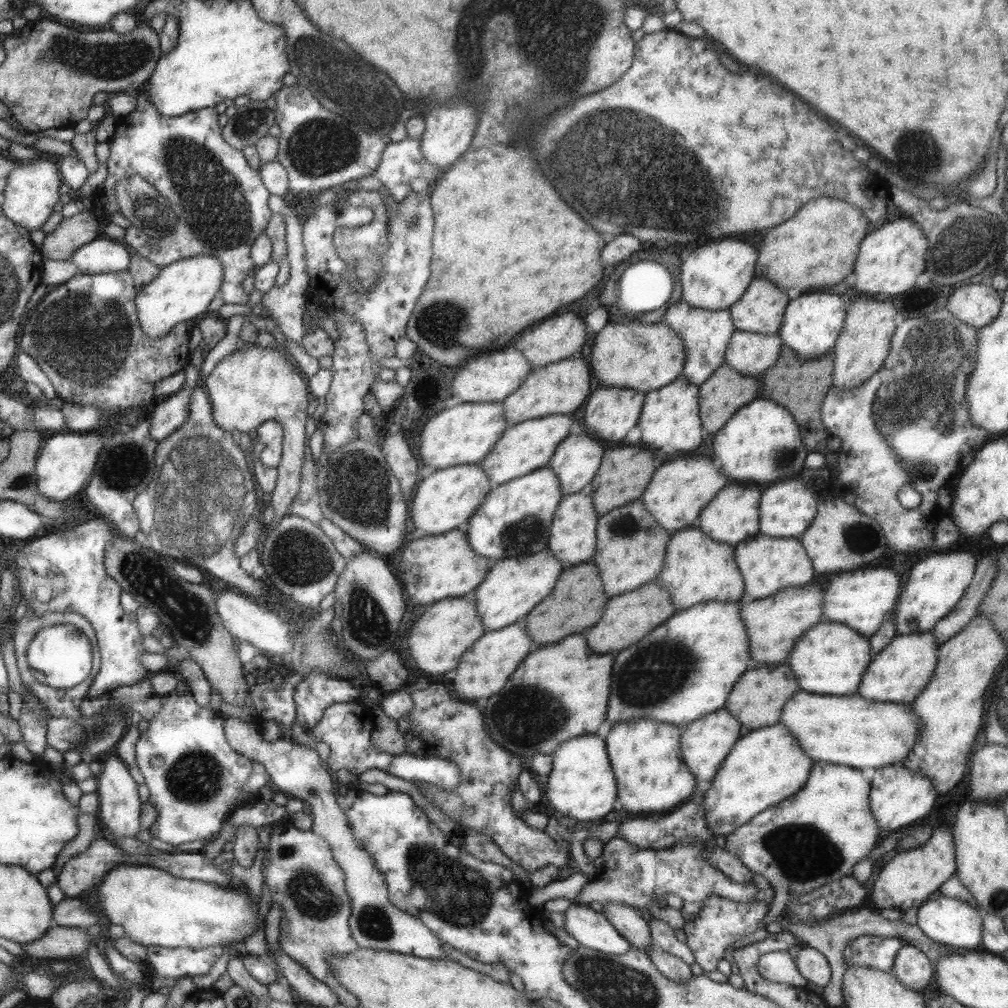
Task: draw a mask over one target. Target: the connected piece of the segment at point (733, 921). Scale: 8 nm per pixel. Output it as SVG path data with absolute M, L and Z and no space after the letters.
M716 894L706 897L700 913L691 921L686 921L683 927L687 936L687 945L692 949L695 962L700 965L704 974L717 970L718 963L724 958L724 950L728 946L732 946L734 942L764 926L764 918L768 914L769 906L762 899L740 903Z

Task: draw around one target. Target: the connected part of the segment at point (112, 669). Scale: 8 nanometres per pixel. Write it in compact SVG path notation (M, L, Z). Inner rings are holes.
M97 516L74 524L74 528L62 528L30 542L16 552L14 560L20 595L28 604L27 612L74 611L84 615L95 629L101 664L99 673L90 684L90 696L110 693L120 686L133 685L148 678L147 669L140 661L146 650L137 616L122 608L122 587L105 568L106 548L118 536L104 517Z

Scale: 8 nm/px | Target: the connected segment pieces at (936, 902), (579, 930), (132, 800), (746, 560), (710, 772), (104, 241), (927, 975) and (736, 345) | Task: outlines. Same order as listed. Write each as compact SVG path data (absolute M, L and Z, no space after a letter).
M938 893L918 908L917 925L926 936L930 936L936 942L958 947L960 950L979 950L982 947L982 916L982 909L976 909L966 902Z
M573 903L564 912L564 917L564 929L582 946L616 956L626 954L632 946L604 913L593 910L589 905Z
M110 754L106 761L102 763L101 773L98 775L97 793L100 801L98 812L101 826L108 829L110 842L118 844L118 839L122 837L136 837L141 829L141 806L140 796L138 796L138 784L130 775L128 765L116 754Z
M759 532L756 537L739 542L734 550L734 558L745 580L746 597L751 600L766 598L785 587L806 586L818 574L800 539L796 538L772 538Z
M726 708L707 714L698 720L692 721L682 728L682 754L683 762L688 765L690 772L698 782L710 782L714 780L716 773L722 767L726 756L734 747L734 743L741 737L739 732L742 724L734 714L730 714Z
M101 235L78 247L69 260L76 264L80 273L108 274L128 269L131 258L125 242L121 243Z
M906 942L896 954L892 973L908 989L922 993L932 982L934 971L926 954L917 946Z
M736 329L726 350L725 363L744 376L760 376L778 361L783 346L778 333L758 334Z

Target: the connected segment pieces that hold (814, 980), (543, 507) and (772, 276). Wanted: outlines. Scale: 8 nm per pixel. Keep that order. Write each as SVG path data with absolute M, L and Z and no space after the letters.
M800 943L800 950L794 960L798 971L813 989L821 991L830 983L832 970L828 959L819 950Z
M549 466L542 467L520 478L514 478L504 485L493 485L482 505L471 517L465 528L468 534L470 549L480 557L488 558L492 563L502 558L526 558L547 548L554 514L562 501L563 495L559 486L558 476Z
M839 198L810 200L796 218L772 228L758 248L755 276L772 280L780 290L797 288L801 293L830 288L853 277L862 239L870 231L870 220L858 206Z

